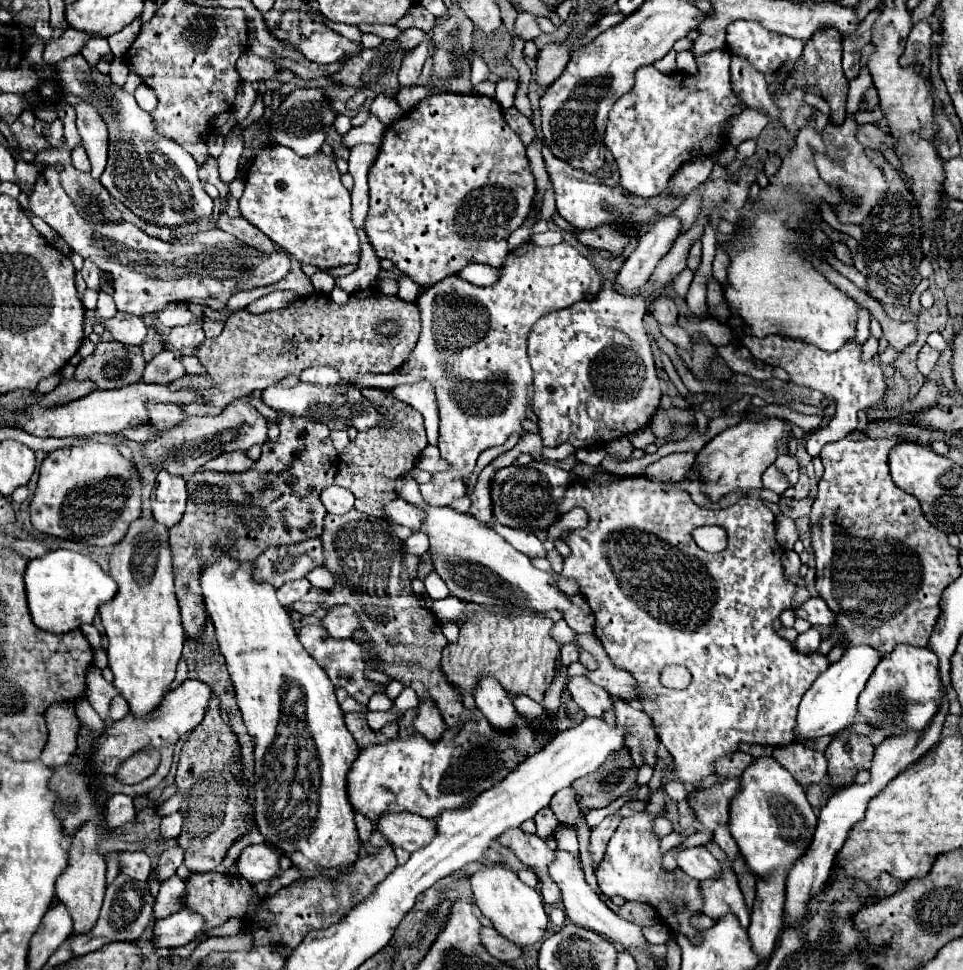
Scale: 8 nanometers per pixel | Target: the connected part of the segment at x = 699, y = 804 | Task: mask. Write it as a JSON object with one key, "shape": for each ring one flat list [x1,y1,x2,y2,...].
{"shape":[[722,780,710,788,696,788,686,796,690,810,700,822,698,832,714,834,718,824,728,822,728,804,738,792,738,780]]}

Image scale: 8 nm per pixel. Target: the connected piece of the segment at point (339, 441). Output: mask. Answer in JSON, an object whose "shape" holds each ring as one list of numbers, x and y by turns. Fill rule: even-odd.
{"shape":[[330,430,330,438,332,438,332,442,334,442,334,448,336,448,340,454,342,454,342,450,346,448,346,444,350,442,346,430]]}

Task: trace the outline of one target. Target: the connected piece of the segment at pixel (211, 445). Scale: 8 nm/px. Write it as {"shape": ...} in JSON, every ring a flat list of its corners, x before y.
{"shape":[[234,400,220,416,190,416,170,430,158,430,156,440,144,444,144,458,154,470,166,470,172,476,190,476,200,470,208,460,232,452,248,450,252,444,264,444,268,440,268,422,248,402]]}

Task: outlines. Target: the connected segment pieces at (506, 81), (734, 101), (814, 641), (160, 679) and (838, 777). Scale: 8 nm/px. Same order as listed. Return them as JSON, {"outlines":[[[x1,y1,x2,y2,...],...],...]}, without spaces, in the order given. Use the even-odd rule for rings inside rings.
{"outlines":[[[500,78,496,82,496,100,500,102,502,108,510,108,514,102,514,94,516,94,516,86,518,82,512,78]],[[726,50,696,56,696,64,696,74,662,74,652,66,640,68,632,92,620,96,610,112,604,146,618,164,620,186,636,196,658,196,668,190,668,180,684,162,722,150,728,144,726,126,746,110,732,92]],[[810,628,808,632,800,634,796,640,794,640,794,648,800,652,800,654,812,654,816,652,820,646,822,637,817,630]],[[152,516,136,518,110,554,110,576,116,580,118,592,112,602,98,608,110,642,108,666,114,672,114,688,124,696,132,714,146,716,170,690,186,639,174,592,168,528]],[[852,730,838,732,826,750,828,784,834,790,854,784,858,770,870,770,874,750,876,748,868,736,856,734]]]}

